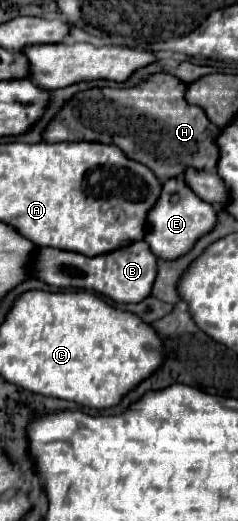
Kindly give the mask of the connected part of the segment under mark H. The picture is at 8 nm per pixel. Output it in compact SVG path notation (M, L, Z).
M151 74L147 80L133 88L89 88L77 92L73 98L69 98L63 108L57 112L57 116L49 122L49 126L43 130L45 142L101 142L101 144L115 144L125 152L127 158L145 164L157 178L177 178L183 176L185 168L197 168L205 172L213 172L213 162L217 162L217 146L215 138L219 134L219 128L209 122L205 112L199 106L191 106L185 102L185 84L177 80L171 74Z

